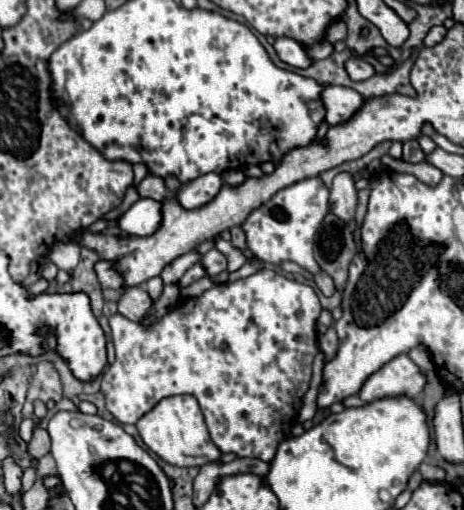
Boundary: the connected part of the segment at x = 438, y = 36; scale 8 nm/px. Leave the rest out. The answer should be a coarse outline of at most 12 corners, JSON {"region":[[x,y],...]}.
{"region":[[433,26],[423,44],[435,46],[443,40],[445,26]]}

